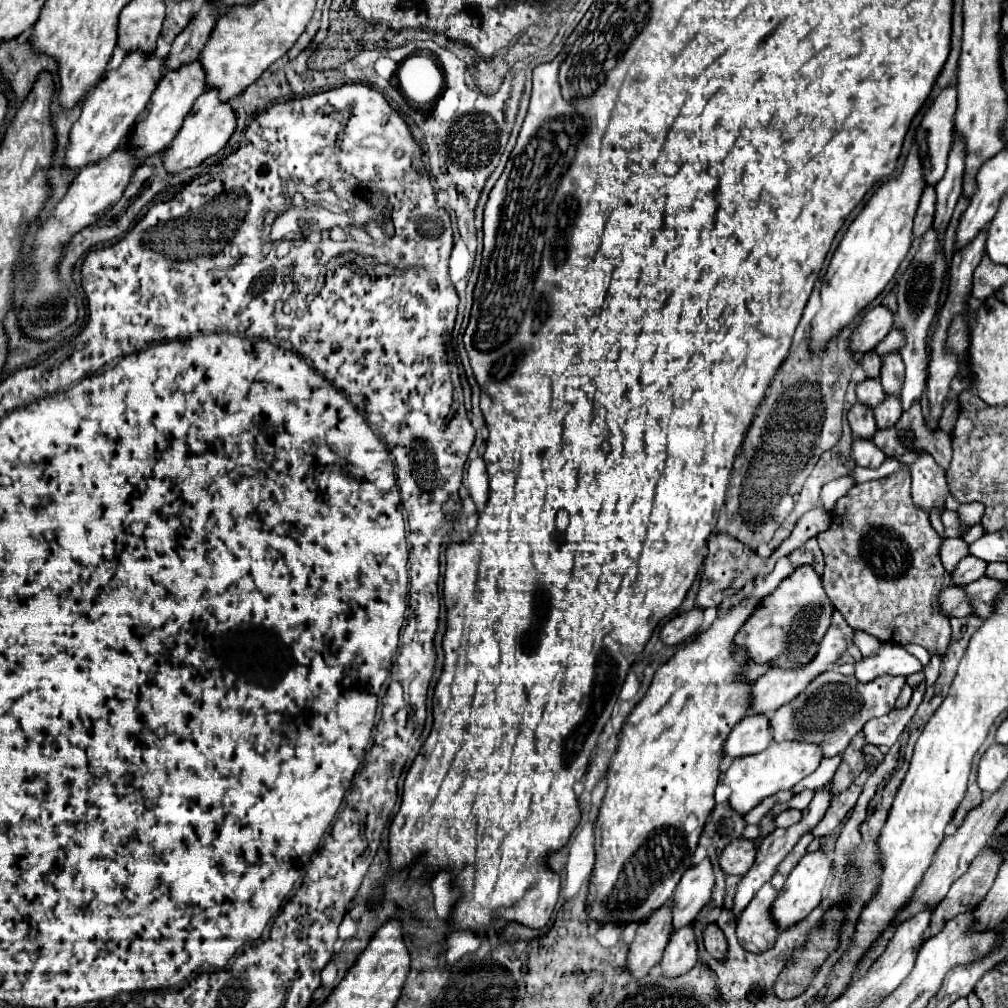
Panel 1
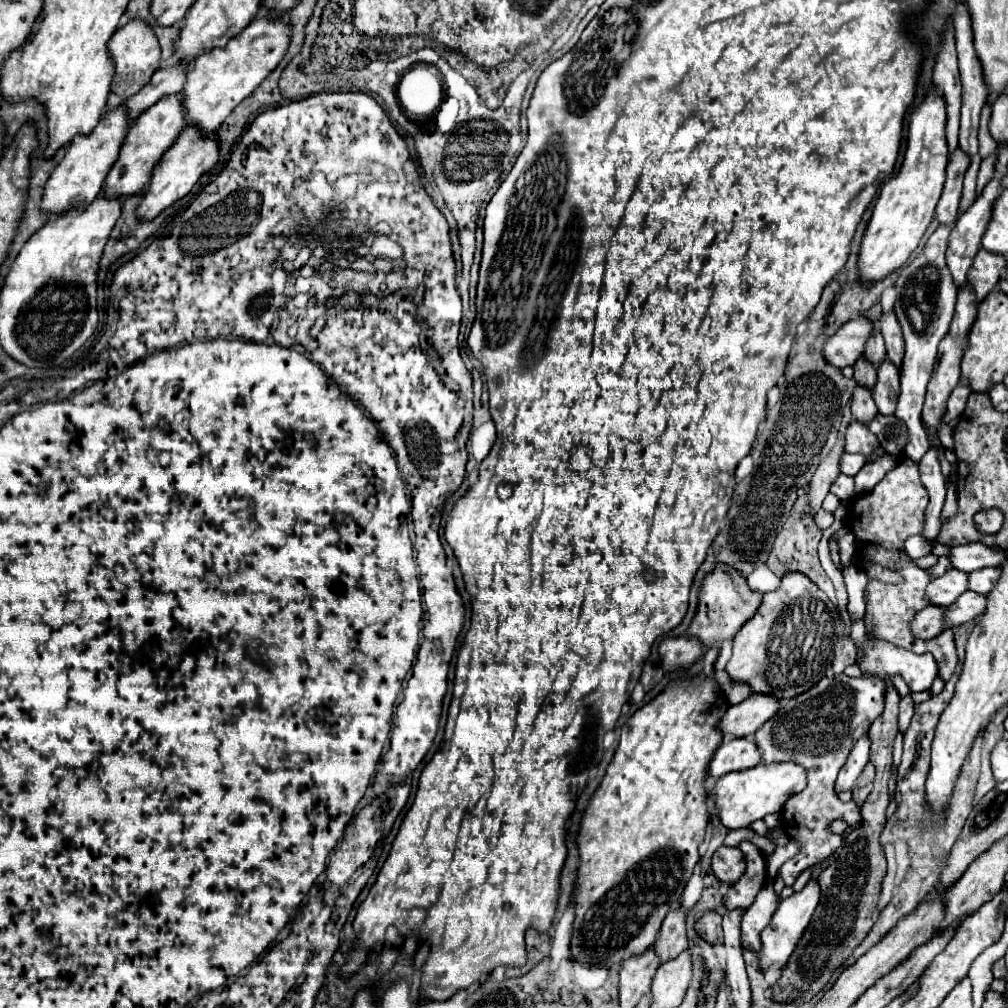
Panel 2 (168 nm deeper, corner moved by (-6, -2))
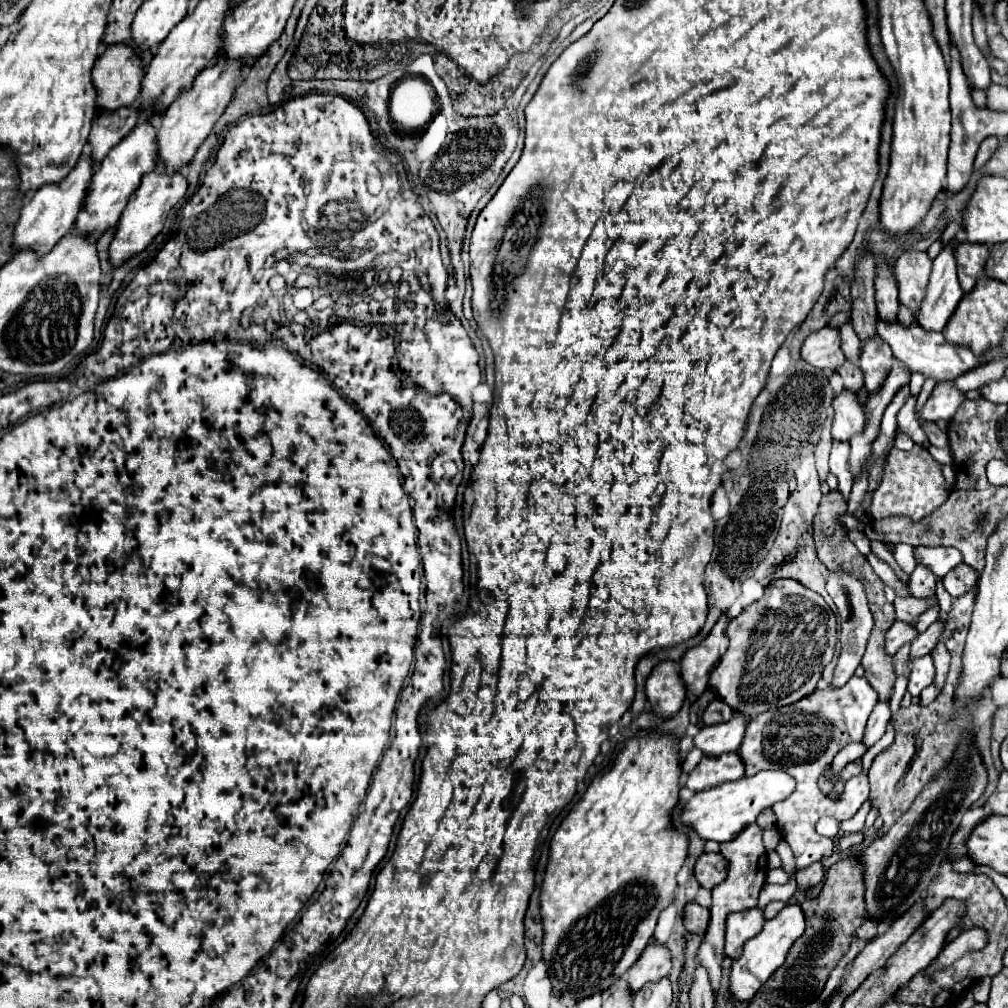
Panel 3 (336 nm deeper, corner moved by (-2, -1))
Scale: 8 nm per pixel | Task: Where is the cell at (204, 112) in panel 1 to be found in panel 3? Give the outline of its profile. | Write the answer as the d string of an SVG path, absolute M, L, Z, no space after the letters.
M156 167L152 173L146 173L142 177L142 183L140 187L136 189L136 193L130 197L122 217L120 217L120 231L116 227L116 233L114 233L114 239L112 239L112 245L108 247L108 259L112 261L112 265L120 267L122 263L126 263L130 257L142 253L152 241L154 237L162 231L164 227L164 221L170 213L170 209L184 197L186 193L186 177L182 173L176 173L176 175L168 175L164 173L160 167Z

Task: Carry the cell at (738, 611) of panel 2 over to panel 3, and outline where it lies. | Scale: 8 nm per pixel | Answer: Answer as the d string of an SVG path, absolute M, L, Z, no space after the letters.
M724 615L710 635L696 647L688 649L686 655L680 661L680 675L684 679L686 695L696 699L700 697L706 687L708 687L708 677L712 669L718 665L722 655L728 649L728 637L726 637L726 627L728 627L728 617Z

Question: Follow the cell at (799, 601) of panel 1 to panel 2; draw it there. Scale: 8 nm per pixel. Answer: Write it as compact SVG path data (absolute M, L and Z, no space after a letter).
M792 572L782 578L778 590L764 594L760 608L756 614L740 628L740 634L734 636L732 658L726 664L726 672L732 680L748 682L752 692L770 692L778 694L778 698L788 700L804 690L810 690L826 672L826 666L832 662L832 650L838 640L836 626L840 622L840 614L836 606L828 600L828 596L804 574Z

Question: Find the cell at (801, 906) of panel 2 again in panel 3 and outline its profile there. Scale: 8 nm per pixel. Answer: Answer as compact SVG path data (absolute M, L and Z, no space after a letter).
M786 905L774 919L766 921L764 929L752 937L746 945L744 945L744 953L734 959L732 967L730 967L730 985L728 985L728 993L736 999L736 1001L750 1001L756 991L764 985L764 981L784 963L792 943L804 933L804 913L798 905Z

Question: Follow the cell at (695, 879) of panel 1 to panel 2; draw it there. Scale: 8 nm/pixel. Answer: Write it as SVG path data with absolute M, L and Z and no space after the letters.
M672 906L668 916L664 918L664 924L660 930L662 934L654 944L662 962L676 958L682 950L688 948L688 938L686 938L686 916L688 916L688 912L690 912L690 908Z

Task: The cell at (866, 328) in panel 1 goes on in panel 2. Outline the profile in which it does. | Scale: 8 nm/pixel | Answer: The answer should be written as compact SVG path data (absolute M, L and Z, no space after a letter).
M856 316L852 322L844 324L824 346L824 356L838 368L852 366L862 354L874 324L866 316Z

